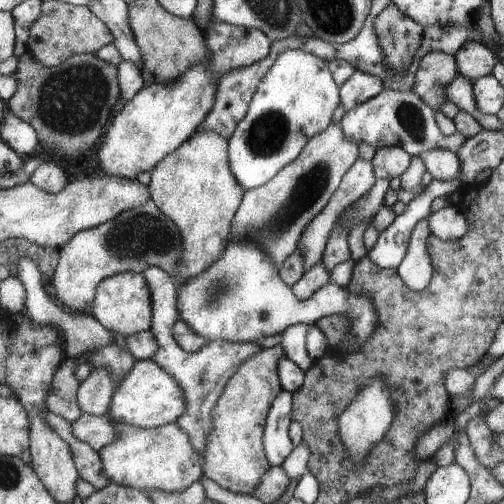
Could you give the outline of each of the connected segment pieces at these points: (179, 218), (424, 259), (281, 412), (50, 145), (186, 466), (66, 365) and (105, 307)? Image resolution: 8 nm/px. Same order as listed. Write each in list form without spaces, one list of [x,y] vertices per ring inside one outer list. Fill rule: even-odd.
[[[198,132],[174,153],[166,156],[151,171],[151,200],[178,228],[181,235],[181,256],[176,264],[176,284],[188,283],[202,275],[229,246],[231,223],[239,211],[246,192],[235,180],[230,168],[229,143],[216,132]]]
[[[428,216],[414,226],[406,255],[398,268],[399,276],[412,290],[424,291],[432,279],[434,268],[427,250],[427,239],[431,234]]]
[[[282,390],[271,403],[263,436],[264,452],[271,467],[281,466],[295,448],[289,434],[293,412],[293,393]]]
[[[25,53],[19,59],[15,74],[18,78],[18,90],[10,98],[10,111],[36,130],[38,144],[53,153],[56,159],[64,162],[84,154],[84,150],[96,144],[96,140],[102,136],[104,124],[112,114],[112,106],[118,102],[118,98],[121,98],[117,66],[102,61],[94,53],[73,55],[71,59],[56,67],[44,67]]]
[[[113,420],[119,430],[117,440],[96,453],[103,465],[104,477],[113,484],[140,491],[178,493],[201,481],[204,475],[202,457],[191,446],[191,438],[176,422],[162,427],[142,429]]]
[[[72,358],[64,360],[59,371],[55,373],[51,390],[47,395],[47,406],[50,412],[70,423],[78,421],[84,414],[78,400],[81,384],[75,374],[78,364],[79,362]]]
[[[125,271],[102,280],[96,288],[90,314],[108,331],[124,337],[150,330],[154,323],[154,302],[151,300],[151,290],[147,288],[146,277],[142,273]]]

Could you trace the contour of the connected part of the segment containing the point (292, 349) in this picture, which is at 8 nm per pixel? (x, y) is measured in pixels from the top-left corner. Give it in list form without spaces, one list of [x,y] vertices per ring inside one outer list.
[[[305,323],[292,325],[284,332],[281,348],[285,356],[294,362],[304,373],[315,363],[307,350],[307,331],[309,326]]]

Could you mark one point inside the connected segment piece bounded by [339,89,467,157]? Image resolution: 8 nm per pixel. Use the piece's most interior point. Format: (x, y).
(392, 118)

